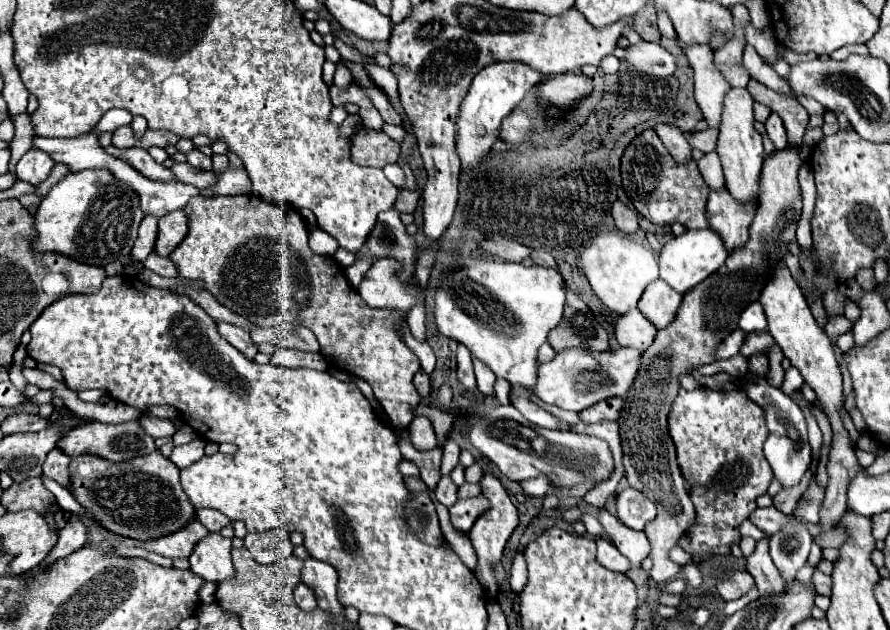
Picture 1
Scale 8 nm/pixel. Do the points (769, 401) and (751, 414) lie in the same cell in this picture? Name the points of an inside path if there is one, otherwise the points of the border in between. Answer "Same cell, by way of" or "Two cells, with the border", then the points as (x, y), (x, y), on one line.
Two cells, with the border (741, 385), (746, 397), (756, 403), (758, 407), (761, 407), (764, 412), (769, 435), (763, 446), (763, 454), (772, 468), (774, 477)

